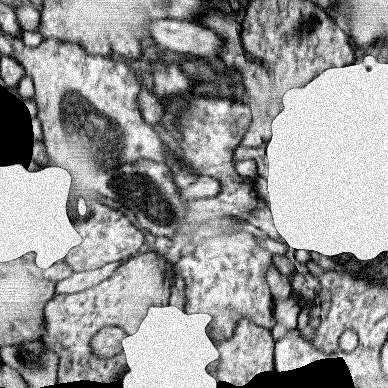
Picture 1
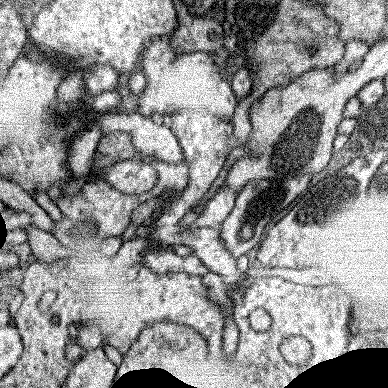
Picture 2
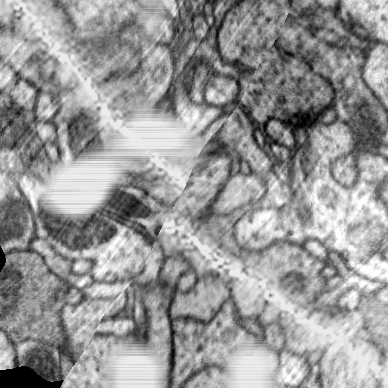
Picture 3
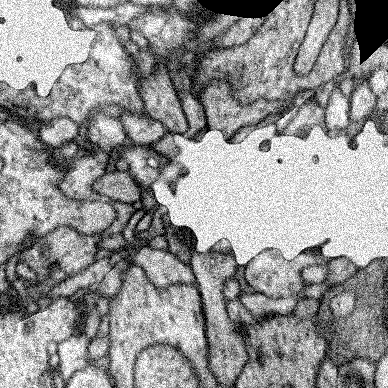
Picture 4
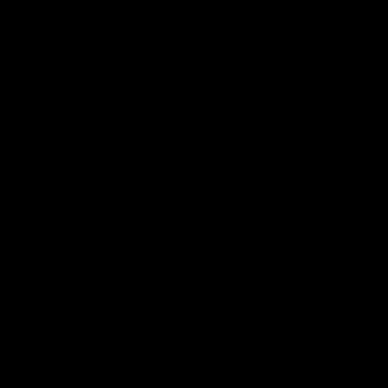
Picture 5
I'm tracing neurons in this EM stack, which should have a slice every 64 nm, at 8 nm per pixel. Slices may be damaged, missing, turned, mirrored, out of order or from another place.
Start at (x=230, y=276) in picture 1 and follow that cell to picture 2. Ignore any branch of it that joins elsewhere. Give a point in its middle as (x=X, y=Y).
(x=171, y=297)

